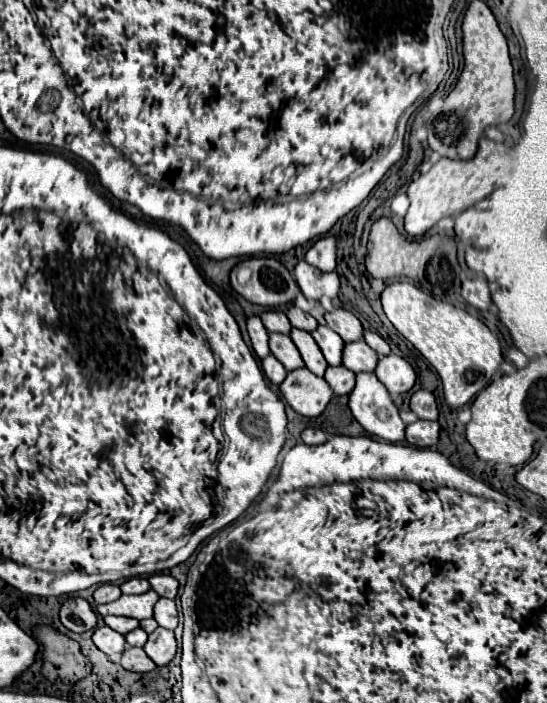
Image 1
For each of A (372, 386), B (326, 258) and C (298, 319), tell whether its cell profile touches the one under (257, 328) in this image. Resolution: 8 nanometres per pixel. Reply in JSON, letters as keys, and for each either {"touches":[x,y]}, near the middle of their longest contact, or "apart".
{"A":"apart","B":"apart","C":"apart"}

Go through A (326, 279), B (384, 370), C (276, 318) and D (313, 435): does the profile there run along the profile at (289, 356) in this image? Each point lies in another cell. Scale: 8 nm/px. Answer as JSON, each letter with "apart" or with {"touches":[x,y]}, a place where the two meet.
{"A":"apart","B":"apart","C":{"touches":[279,332]},"D":"apart"}

